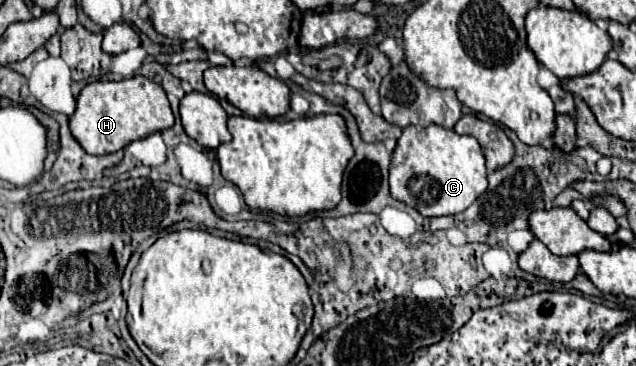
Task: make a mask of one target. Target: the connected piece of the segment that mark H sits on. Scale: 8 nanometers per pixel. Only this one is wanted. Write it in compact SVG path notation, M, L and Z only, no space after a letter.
M133 76L119 82L99 80L87 84L77 98L77 108L69 118L69 128L85 152L91 156L101 156L117 152L133 140L171 128L173 120L175 118L165 90L145 76Z

